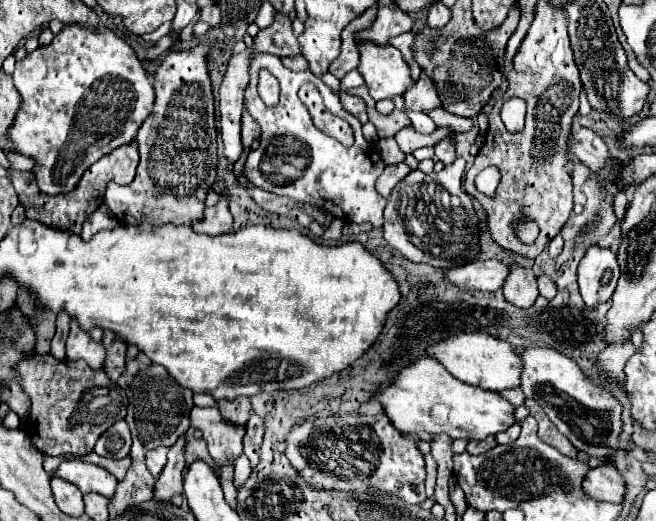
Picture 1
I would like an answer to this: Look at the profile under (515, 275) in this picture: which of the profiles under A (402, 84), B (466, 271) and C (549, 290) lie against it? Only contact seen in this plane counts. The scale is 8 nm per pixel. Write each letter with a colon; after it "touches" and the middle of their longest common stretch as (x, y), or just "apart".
A: apart
B: touches (505, 276)
C: touches (537, 286)

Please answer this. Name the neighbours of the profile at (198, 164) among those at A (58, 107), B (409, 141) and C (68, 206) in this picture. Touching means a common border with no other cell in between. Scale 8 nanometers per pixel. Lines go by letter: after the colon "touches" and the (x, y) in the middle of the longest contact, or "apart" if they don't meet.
A: touches (151, 110)
B: apart
C: touches (131, 180)

